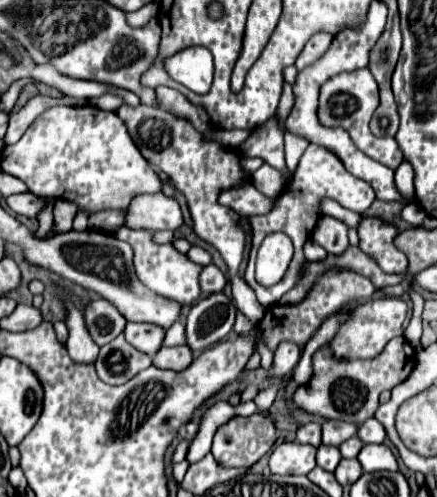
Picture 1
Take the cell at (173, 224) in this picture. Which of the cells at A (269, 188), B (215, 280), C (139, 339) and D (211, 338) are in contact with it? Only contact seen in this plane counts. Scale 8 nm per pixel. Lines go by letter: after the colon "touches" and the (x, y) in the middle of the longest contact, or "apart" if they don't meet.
A: apart
B: apart
C: apart
D: apart

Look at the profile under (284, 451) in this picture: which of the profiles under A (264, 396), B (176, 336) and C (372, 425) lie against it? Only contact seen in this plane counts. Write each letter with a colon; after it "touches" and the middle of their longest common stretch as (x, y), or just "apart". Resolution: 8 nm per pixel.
A: apart
B: apart
C: apart

